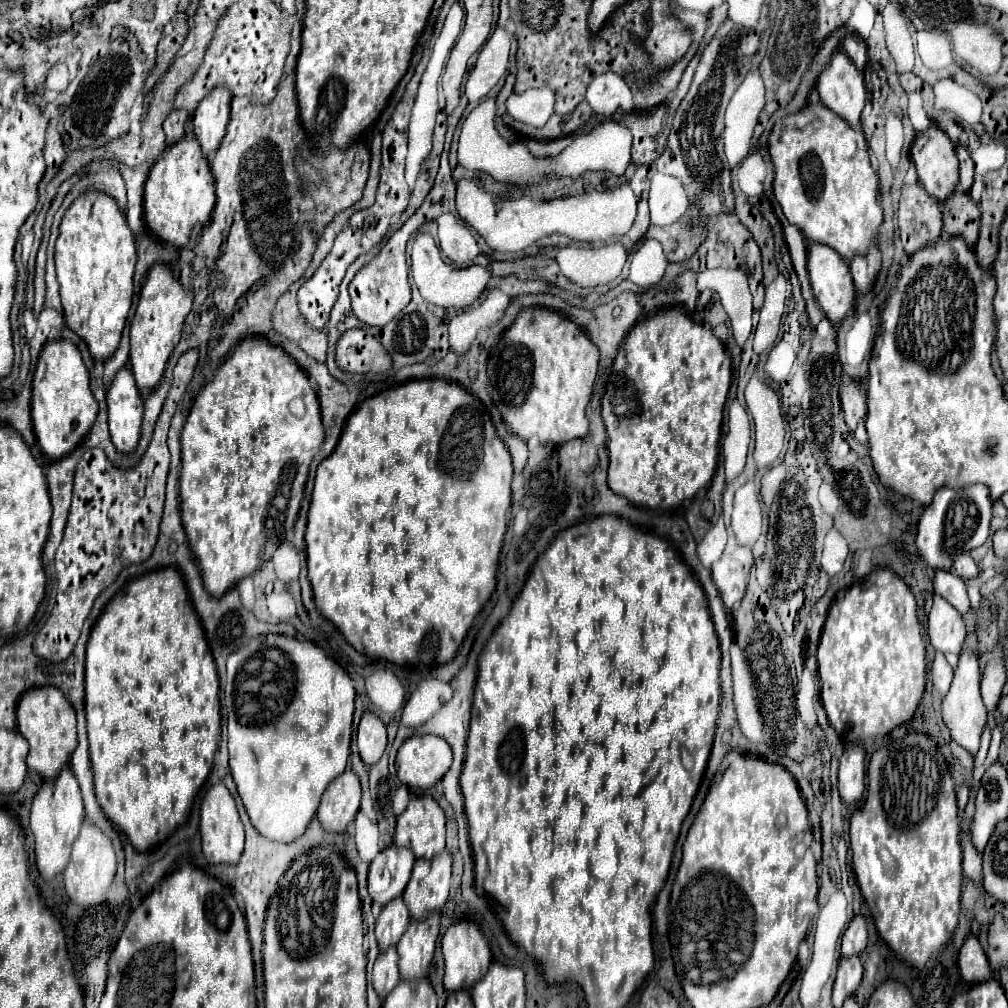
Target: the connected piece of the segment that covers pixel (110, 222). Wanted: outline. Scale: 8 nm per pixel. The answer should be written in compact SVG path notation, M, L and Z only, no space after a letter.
M102 192L78 196L60 224L56 242L56 272L64 318L84 342L94 360L106 362L118 348L134 296L136 242L124 212Z

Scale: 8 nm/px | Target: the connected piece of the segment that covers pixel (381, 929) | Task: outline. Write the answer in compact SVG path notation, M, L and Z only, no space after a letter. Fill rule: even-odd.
M402 898L392 900L388 908L382 908L376 920L376 938L378 938L380 950L384 952L390 946L396 946L400 936L406 932L408 924L410 924L410 916L408 916L408 908Z

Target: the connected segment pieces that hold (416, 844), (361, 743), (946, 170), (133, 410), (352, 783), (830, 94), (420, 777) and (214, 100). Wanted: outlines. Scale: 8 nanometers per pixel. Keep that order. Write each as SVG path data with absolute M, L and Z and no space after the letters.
M432 796L412 798L406 812L396 820L396 846L412 848L416 858L434 858L446 848L446 820Z
M364 712L360 726L358 726L358 750L362 756L362 762L370 768L376 764L386 748L386 726L384 722L372 714Z
M932 126L918 134L912 144L912 160L926 192L940 202L948 200L958 184L958 156L944 130Z
M122 368L106 394L110 436L118 452L132 454L140 440L144 400L136 388L134 374Z
M352 770L334 780L318 808L318 820L326 832L344 832L360 808L360 782Z
M836 52L836 56L832 56L830 66L818 78L816 90L824 106L842 116L850 126L860 124L860 116L866 106L864 76L844 52Z
M412 736L396 756L396 770L402 784L428 790L444 778L452 764L452 750L446 740L436 736Z
M214 88L200 102L200 108L192 118L194 134L202 146L204 156L216 152L226 134L226 126L230 120L230 100L232 94L226 88Z

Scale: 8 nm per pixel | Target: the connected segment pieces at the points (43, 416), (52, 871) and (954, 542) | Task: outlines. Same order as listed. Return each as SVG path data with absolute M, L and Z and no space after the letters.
M68 340L48 342L40 354L32 382L32 426L36 442L48 460L68 456L94 426L98 402L90 390L88 370L80 350Z
M64 768L56 780L42 784L38 794L34 796L30 812L30 830L36 840L36 864L44 880L52 880L54 876L64 872L82 822L84 822L84 806L80 786L76 776L72 776L72 770Z
M974 484L964 490L940 488L932 504L926 506L918 522L916 546L930 568L950 570L958 554L984 544L984 540L988 538L990 520L992 520L992 498L988 496L988 488L984 484Z

